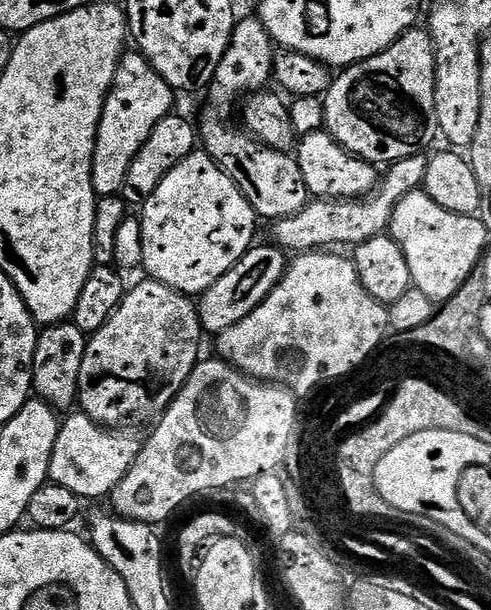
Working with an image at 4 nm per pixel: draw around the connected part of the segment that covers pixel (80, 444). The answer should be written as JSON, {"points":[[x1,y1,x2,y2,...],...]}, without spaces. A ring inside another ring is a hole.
{"points":[[74,412,74,417,65,417,60,435,55,443,54,458,61,459,64,453,73,449,73,469,63,477,67,491,75,491,83,499,89,497,108,498,113,490,124,481,134,463,143,452,140,445,129,431,110,431,106,426,98,425,86,413]]}

